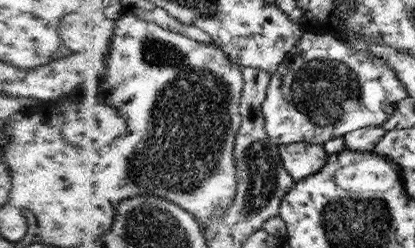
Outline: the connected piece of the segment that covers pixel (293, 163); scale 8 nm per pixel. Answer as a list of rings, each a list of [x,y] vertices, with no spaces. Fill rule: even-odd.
[[[292,143],[280,145],[280,149],[287,170],[297,183],[322,171],[330,157],[325,144]]]

